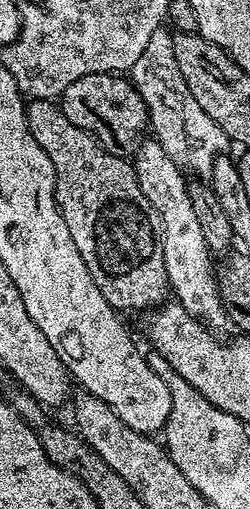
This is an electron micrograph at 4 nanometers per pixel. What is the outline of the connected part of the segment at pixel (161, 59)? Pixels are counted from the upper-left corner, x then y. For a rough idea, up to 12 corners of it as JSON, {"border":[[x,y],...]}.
{"border":[[152,31],[128,77],[183,171],[209,178],[228,138],[192,99],[174,33]]}

